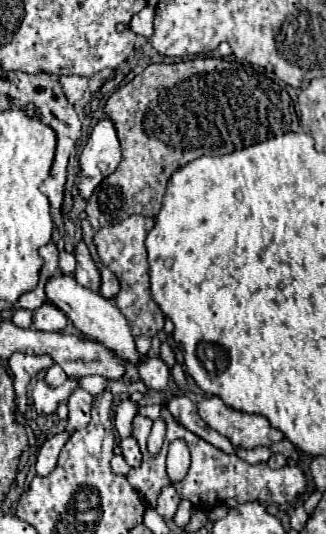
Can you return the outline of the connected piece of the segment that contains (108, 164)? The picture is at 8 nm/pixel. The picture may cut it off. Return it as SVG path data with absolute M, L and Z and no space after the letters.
M104 116L92 130L88 144L80 154L80 194L90 198L96 186L108 178L120 164L120 142L116 128L108 116Z

